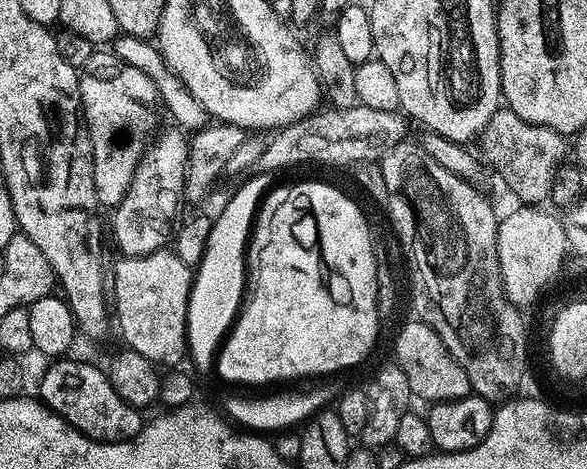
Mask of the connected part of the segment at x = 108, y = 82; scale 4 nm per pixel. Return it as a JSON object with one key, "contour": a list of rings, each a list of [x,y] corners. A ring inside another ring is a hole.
{"contour":[[[94,51],[80,70],[81,111],[93,148],[93,174],[98,206],[115,207],[131,187],[135,167],[158,136],[159,85],[139,67],[131,67],[111,51]]]}

